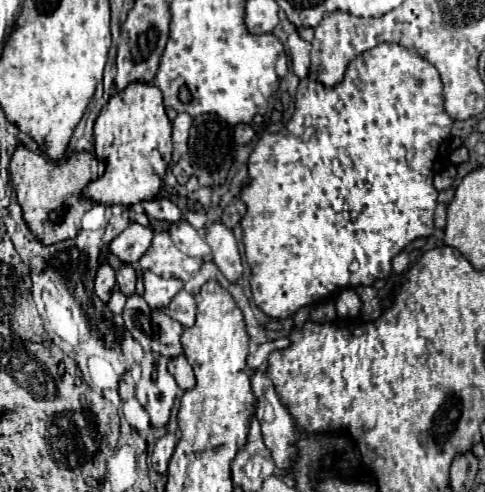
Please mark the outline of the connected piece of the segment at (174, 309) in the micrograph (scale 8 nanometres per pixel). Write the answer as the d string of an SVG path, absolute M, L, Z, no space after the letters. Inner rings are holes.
M180 291L170 305L166 307L166 313L178 321L184 327L192 327L194 325L194 317L196 317L196 299L192 293L188 291Z

